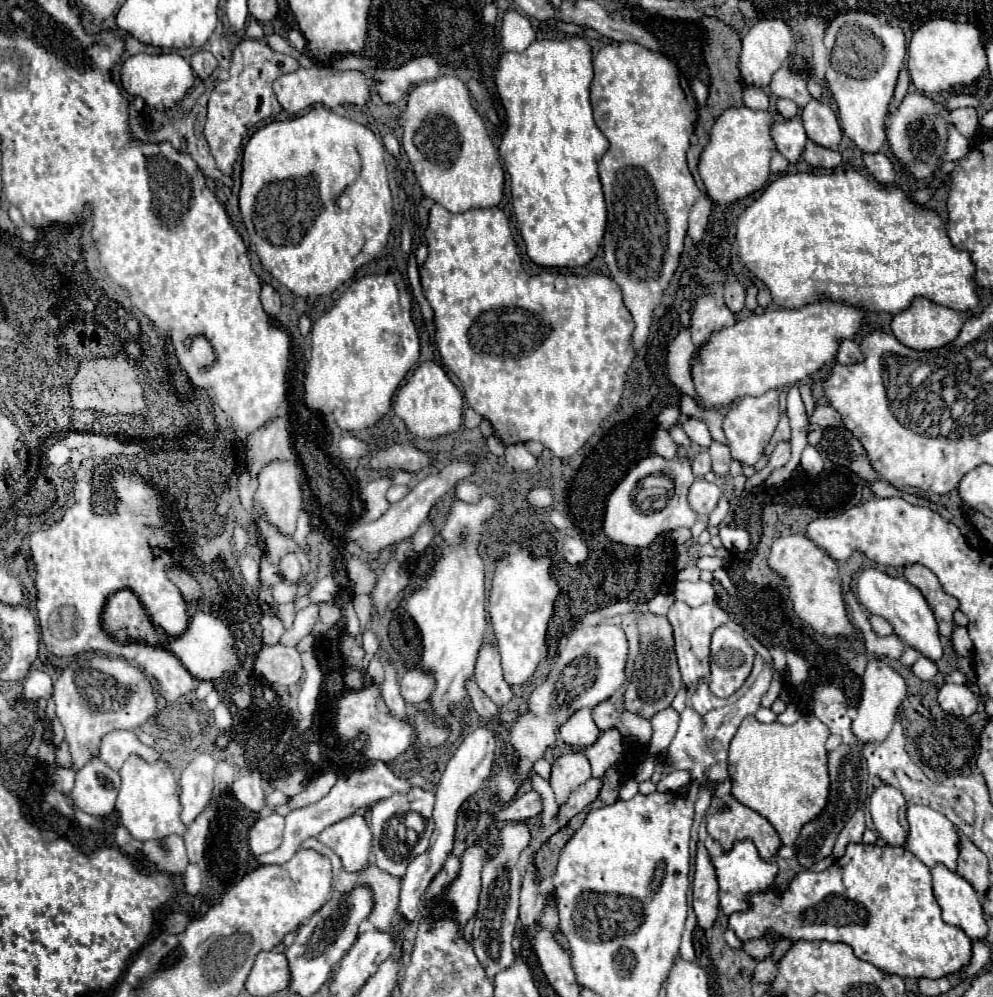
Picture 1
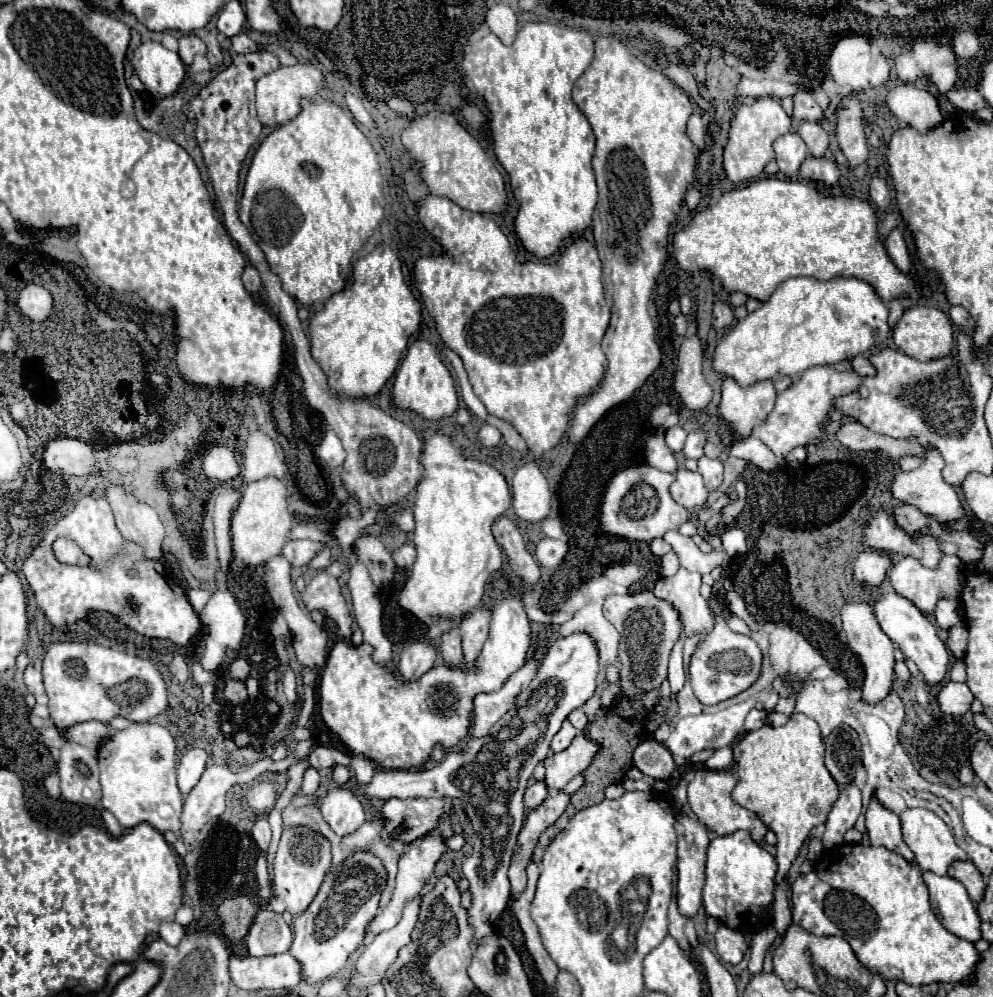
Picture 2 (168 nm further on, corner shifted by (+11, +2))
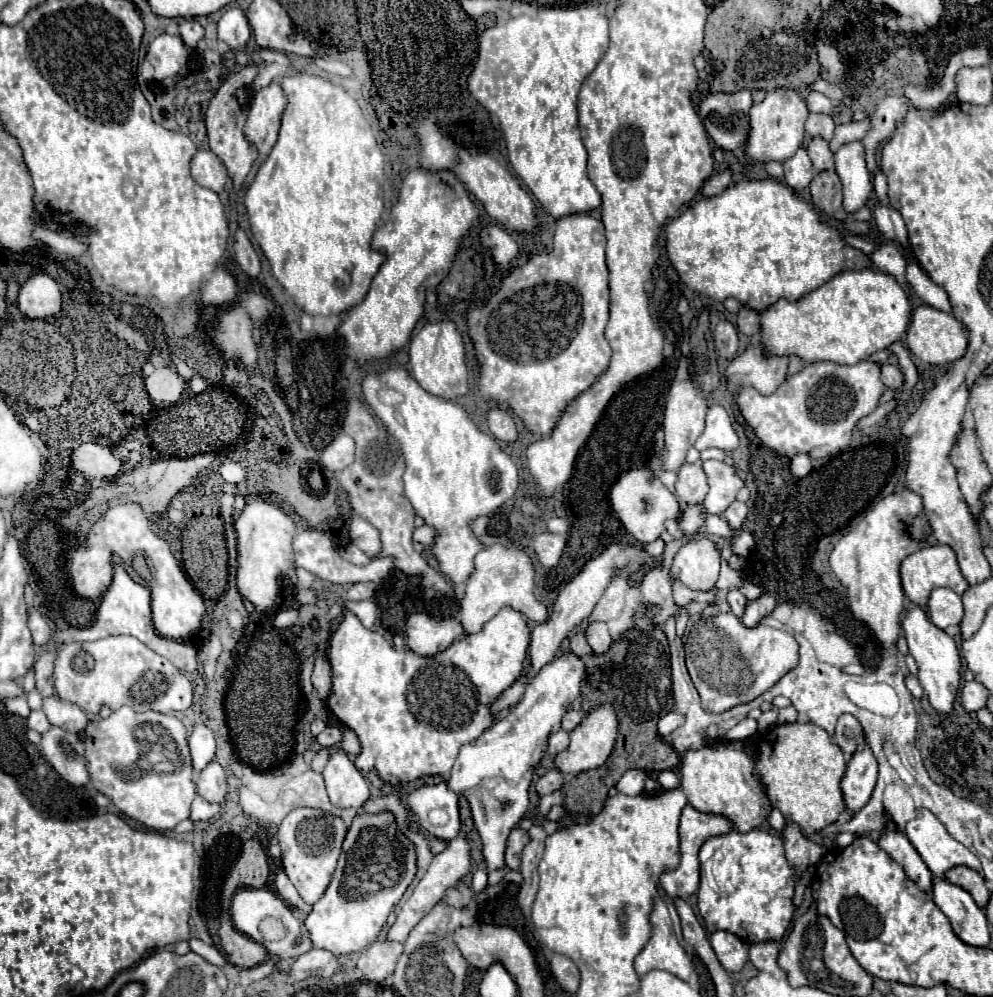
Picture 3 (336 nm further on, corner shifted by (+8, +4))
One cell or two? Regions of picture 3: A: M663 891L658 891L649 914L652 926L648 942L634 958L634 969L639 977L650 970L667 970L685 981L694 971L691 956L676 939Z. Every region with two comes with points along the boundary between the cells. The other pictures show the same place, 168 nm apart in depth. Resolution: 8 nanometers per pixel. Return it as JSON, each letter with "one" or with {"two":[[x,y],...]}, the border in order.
{"A":"one"}

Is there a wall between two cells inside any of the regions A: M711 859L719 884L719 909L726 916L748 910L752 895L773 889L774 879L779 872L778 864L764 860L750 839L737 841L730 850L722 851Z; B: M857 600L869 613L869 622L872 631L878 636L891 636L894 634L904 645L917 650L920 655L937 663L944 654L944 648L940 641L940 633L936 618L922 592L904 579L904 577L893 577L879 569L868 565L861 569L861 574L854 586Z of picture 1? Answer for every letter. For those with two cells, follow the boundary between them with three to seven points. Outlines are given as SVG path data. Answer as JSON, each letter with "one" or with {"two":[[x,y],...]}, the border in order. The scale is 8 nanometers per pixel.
{"A":"one","B":{"two":[[869,615],[874,614],[883,617],[891,626],[893,633]]}}

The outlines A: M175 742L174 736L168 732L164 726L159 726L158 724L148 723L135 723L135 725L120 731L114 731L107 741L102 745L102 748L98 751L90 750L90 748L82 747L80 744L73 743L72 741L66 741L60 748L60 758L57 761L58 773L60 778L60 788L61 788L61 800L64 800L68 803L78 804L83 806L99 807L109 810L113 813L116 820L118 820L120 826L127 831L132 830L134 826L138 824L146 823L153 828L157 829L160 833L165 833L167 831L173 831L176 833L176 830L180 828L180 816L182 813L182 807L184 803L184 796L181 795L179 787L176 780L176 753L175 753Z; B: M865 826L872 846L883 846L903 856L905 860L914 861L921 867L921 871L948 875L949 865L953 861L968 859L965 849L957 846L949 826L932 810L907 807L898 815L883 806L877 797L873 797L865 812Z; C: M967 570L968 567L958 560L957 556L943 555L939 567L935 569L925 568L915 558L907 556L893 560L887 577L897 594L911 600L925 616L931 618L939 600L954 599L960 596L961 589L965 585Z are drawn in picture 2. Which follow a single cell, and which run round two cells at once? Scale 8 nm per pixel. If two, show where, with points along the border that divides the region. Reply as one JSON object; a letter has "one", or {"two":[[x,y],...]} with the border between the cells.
{"A":{"two":[[98,751],[97,762],[99,784],[101,786],[101,805]]},"B":{"two":[[899,815],[902,840],[913,854],[914,860]]},"C":"one"}

